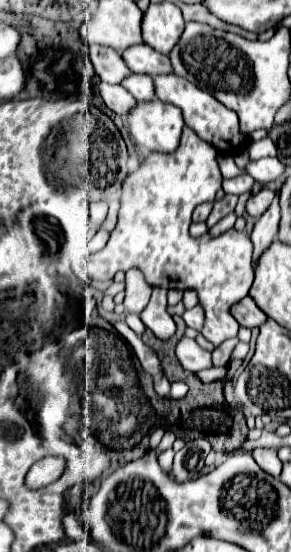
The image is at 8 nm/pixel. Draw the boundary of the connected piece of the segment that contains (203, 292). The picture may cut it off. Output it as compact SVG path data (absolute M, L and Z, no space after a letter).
M184 127L180 147L172 155L150 153L124 181L118 225L110 233L108 245L94 253L84 267L78 267L76 275L82 281L106 281L120 269L128 271L130 267L138 267L152 287L194 289L206 311L206 333L202 335L214 345L220 345L238 335L240 325L234 321L230 309L248 295L254 271L252 243L244 231L230 229L218 237L202 235L198 239L188 233L192 211L206 201L216 201L216 193L222 189L216 153L212 145L188 127Z

